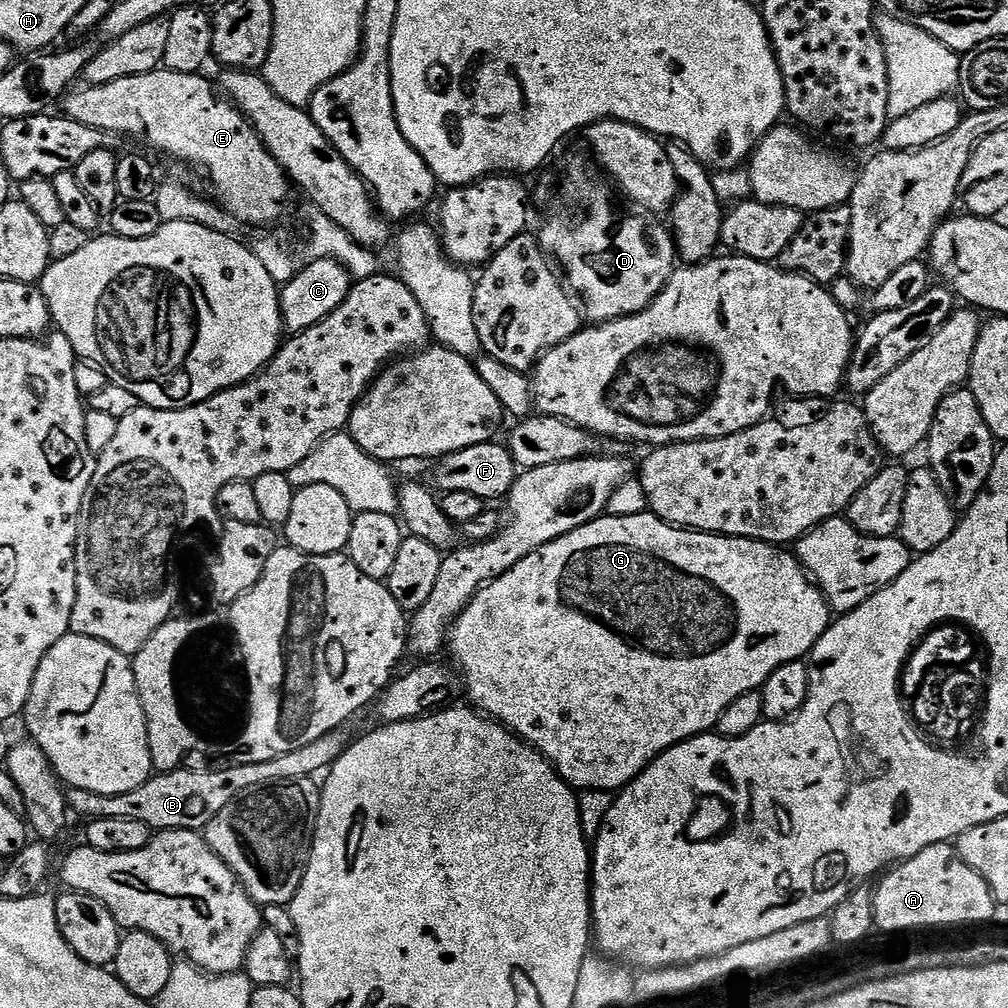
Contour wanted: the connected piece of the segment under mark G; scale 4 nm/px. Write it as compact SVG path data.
M651 511L630 518L605 514L526 554L526 558L506 570L506 574L483 585L461 616L456 617L452 631L448 633L446 652L452 655L451 663L462 677L463 691L465 688L472 699L469 700L471 707L503 724L508 731L539 750L556 768L556 773L573 788L597 788L615 793L642 775L667 748L694 736L711 733L726 706L730 706L734 698L742 698L742 694L759 692L778 666L804 660L833 619L828 599L804 571L803 564L783 547L741 536L717 536L715 532L678 528L659 520Z

